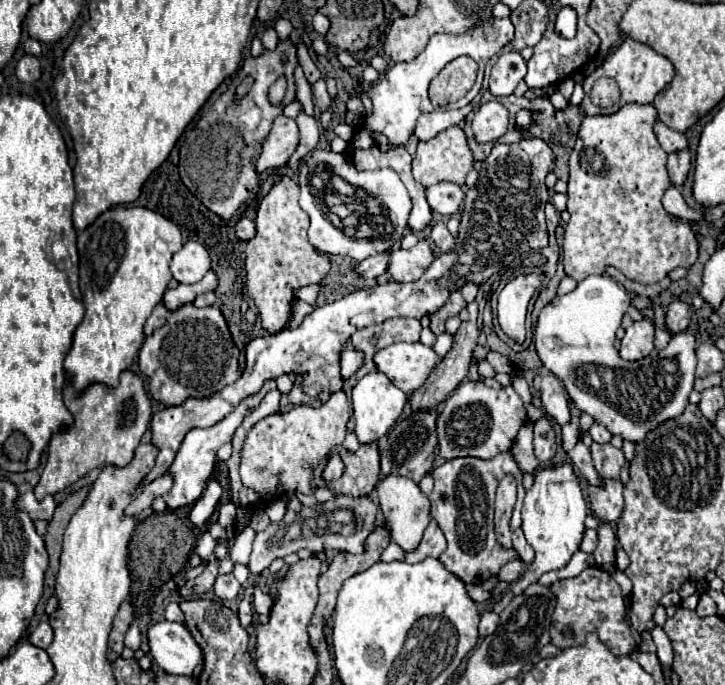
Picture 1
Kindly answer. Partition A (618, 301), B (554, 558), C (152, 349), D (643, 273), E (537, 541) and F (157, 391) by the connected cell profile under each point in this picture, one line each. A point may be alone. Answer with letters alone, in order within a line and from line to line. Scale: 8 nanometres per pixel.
A
B E
C F
D

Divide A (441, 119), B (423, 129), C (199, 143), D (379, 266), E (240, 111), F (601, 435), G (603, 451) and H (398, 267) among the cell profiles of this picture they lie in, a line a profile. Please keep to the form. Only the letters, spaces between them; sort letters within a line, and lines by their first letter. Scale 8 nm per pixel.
A B
C E
D
F
G
H

